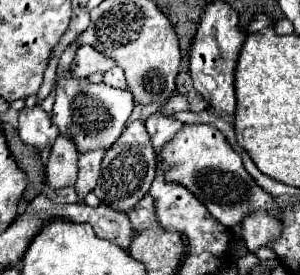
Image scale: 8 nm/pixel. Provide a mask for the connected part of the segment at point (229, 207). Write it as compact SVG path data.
M184 125L158 153L164 167L166 181L184 185L202 201L210 215L224 227L232 229L254 209L272 211L274 199L264 189L260 189L242 165L242 157L228 145L226 137L210 125Z

